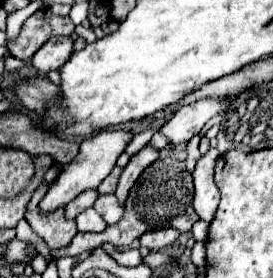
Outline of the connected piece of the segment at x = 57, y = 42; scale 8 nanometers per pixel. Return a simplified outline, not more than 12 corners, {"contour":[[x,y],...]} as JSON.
{"contour":[[51,38],[31,58],[39,74],[59,70],[73,54],[73,40]]}

